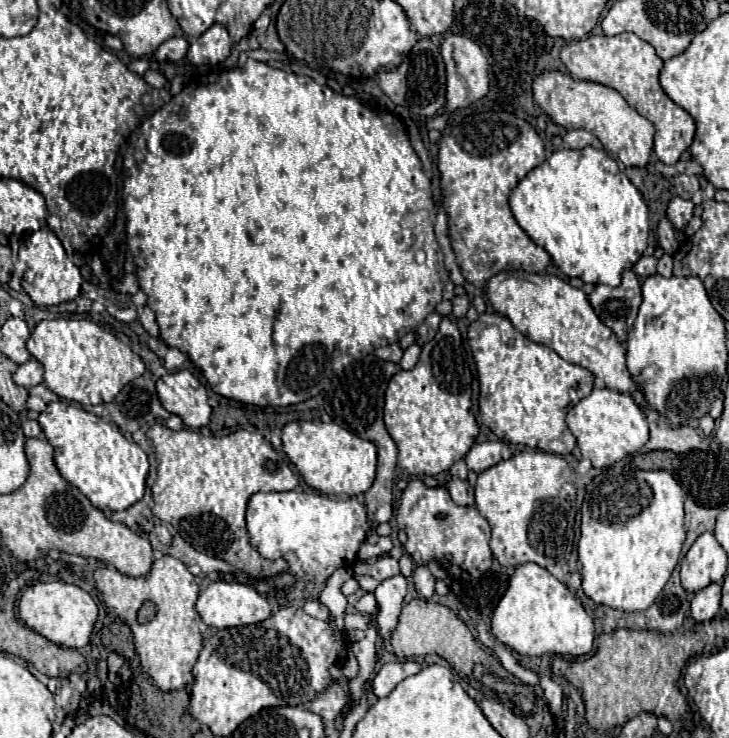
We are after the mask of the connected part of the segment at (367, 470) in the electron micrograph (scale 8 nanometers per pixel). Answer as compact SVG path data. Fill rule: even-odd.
M292 421L282 429L282 445L288 459L296 465L304 481L326 495L360 495L366 493L376 475L376 447L336 423Z

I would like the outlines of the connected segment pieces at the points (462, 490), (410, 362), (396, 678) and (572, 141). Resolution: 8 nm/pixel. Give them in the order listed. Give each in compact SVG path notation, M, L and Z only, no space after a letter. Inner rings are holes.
M452 477L452 479L448 479L446 489L458 505L474 505L474 487L470 487L470 483L466 479Z
M414 343L409 346L404 352L405 353L399 364L402 370L410 370L418 362L421 348L418 344Z
M404 661L404 663L384 663L374 679L372 679L372 693L376 697L386 697L402 679L416 675L420 671L420 663L416 661Z
M576 129L576 131L568 131L564 135L564 143L570 147L570 149L584 149L588 145L596 147L596 149L602 149L602 143L598 141L598 137L594 137L592 133L584 131L584 129Z

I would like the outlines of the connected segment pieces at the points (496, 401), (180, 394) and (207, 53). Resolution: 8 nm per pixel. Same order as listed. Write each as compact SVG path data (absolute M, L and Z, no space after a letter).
M482 313L470 323L468 345L478 369L482 423L512 445L528 445L556 455L572 453L576 439L564 419L572 405L590 395L594 375L564 361L554 349L530 341L498 313Z
M186 369L158 379L156 391L166 411L178 415L184 425L200 429L210 423L210 405L204 385Z
M214 23L206 33L190 44L187 59L194 65L218 65L224 63L230 55L232 41L224 25Z

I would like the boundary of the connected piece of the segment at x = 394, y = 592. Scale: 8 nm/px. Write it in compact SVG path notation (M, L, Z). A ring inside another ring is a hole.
M400 573L400 575L394 575L390 579L384 579L374 595L376 595L376 601L380 605L380 615L378 615L378 631L384 639L390 637L392 629L396 627L398 623L398 615L400 615L400 609L402 609L402 601L404 601L404 595L406 595L406 587L408 587L408 581L406 577Z

